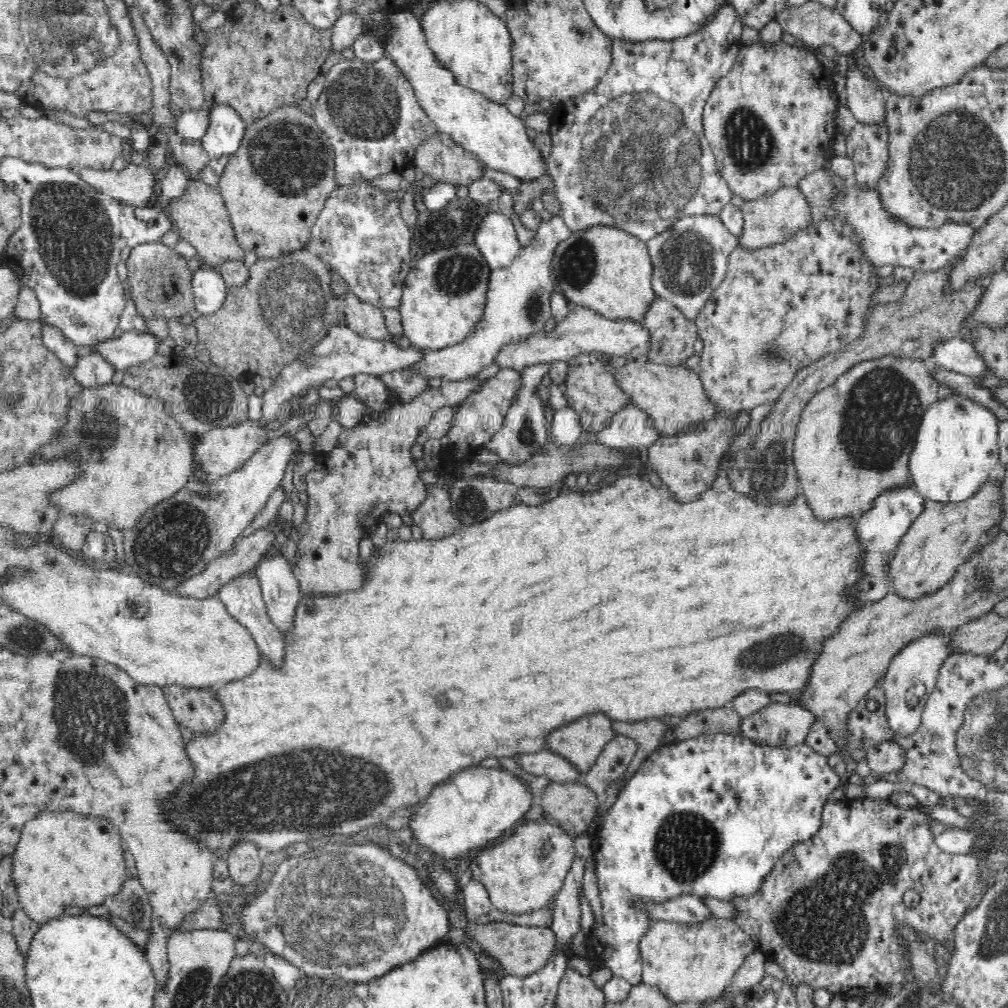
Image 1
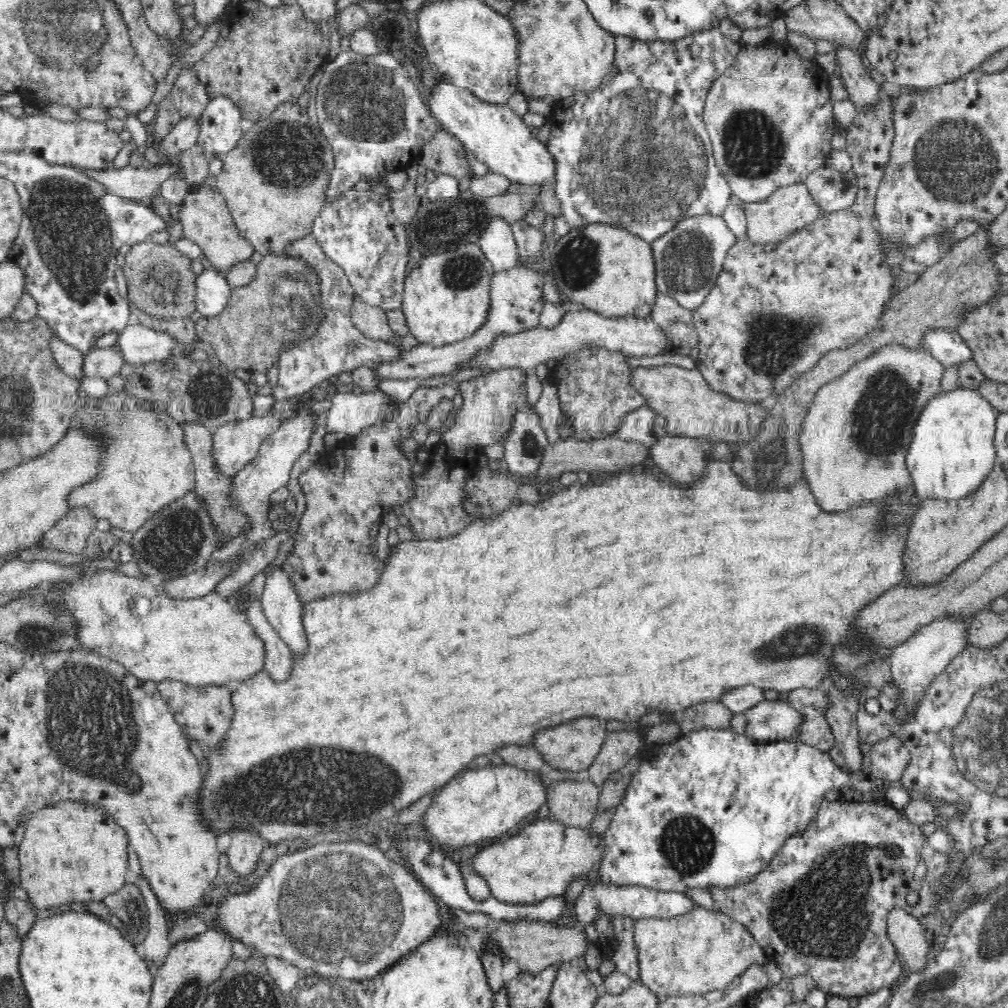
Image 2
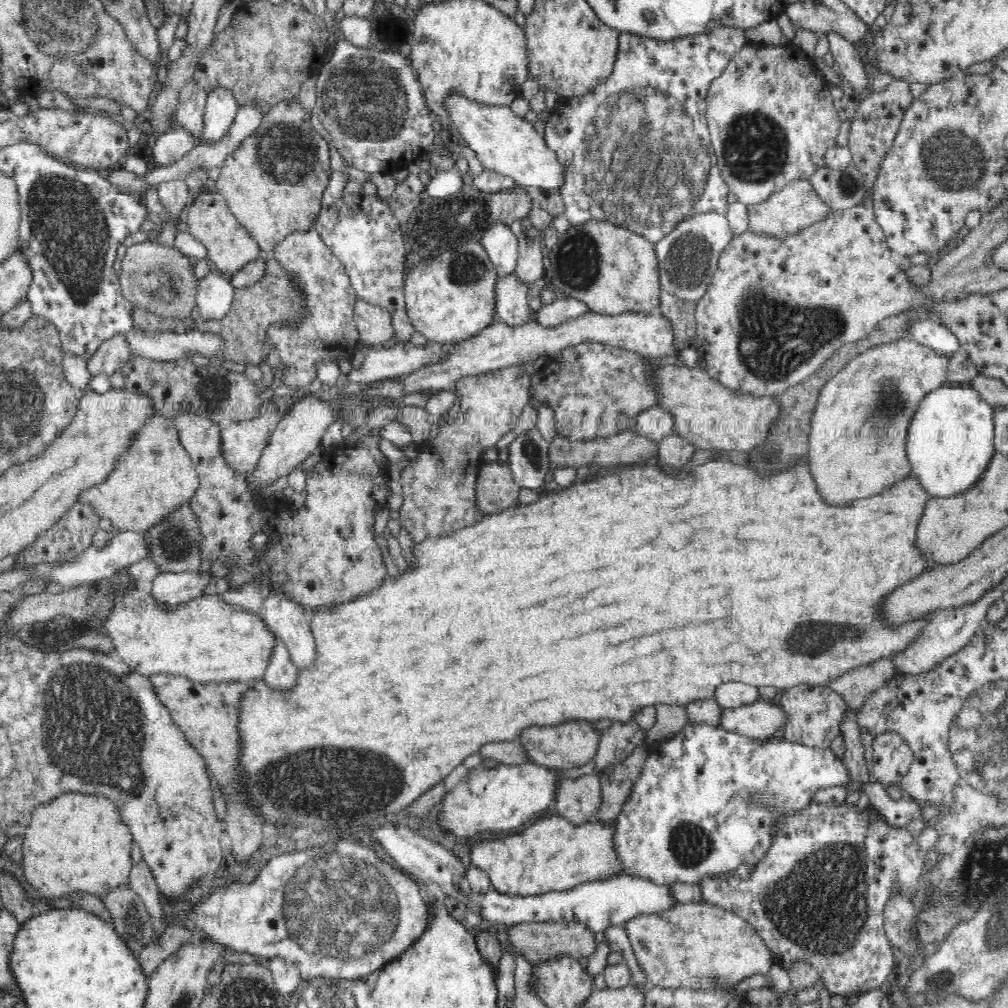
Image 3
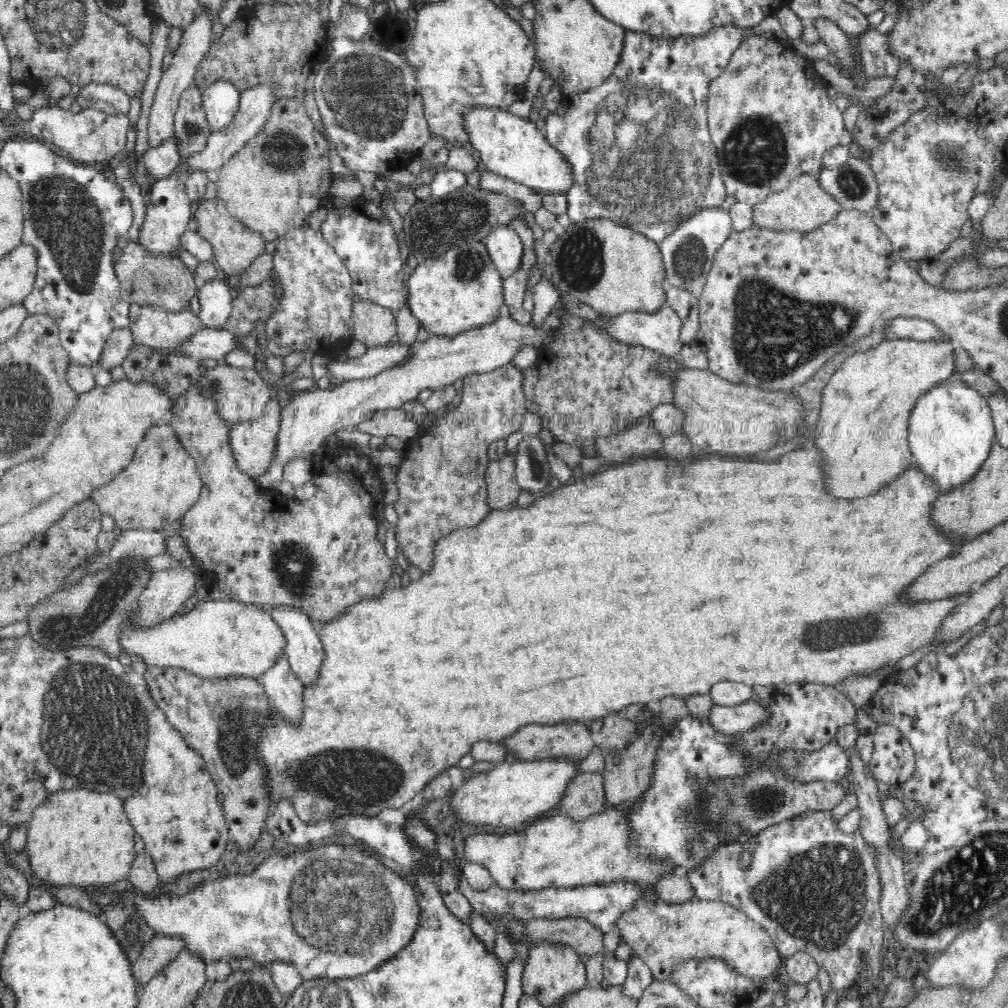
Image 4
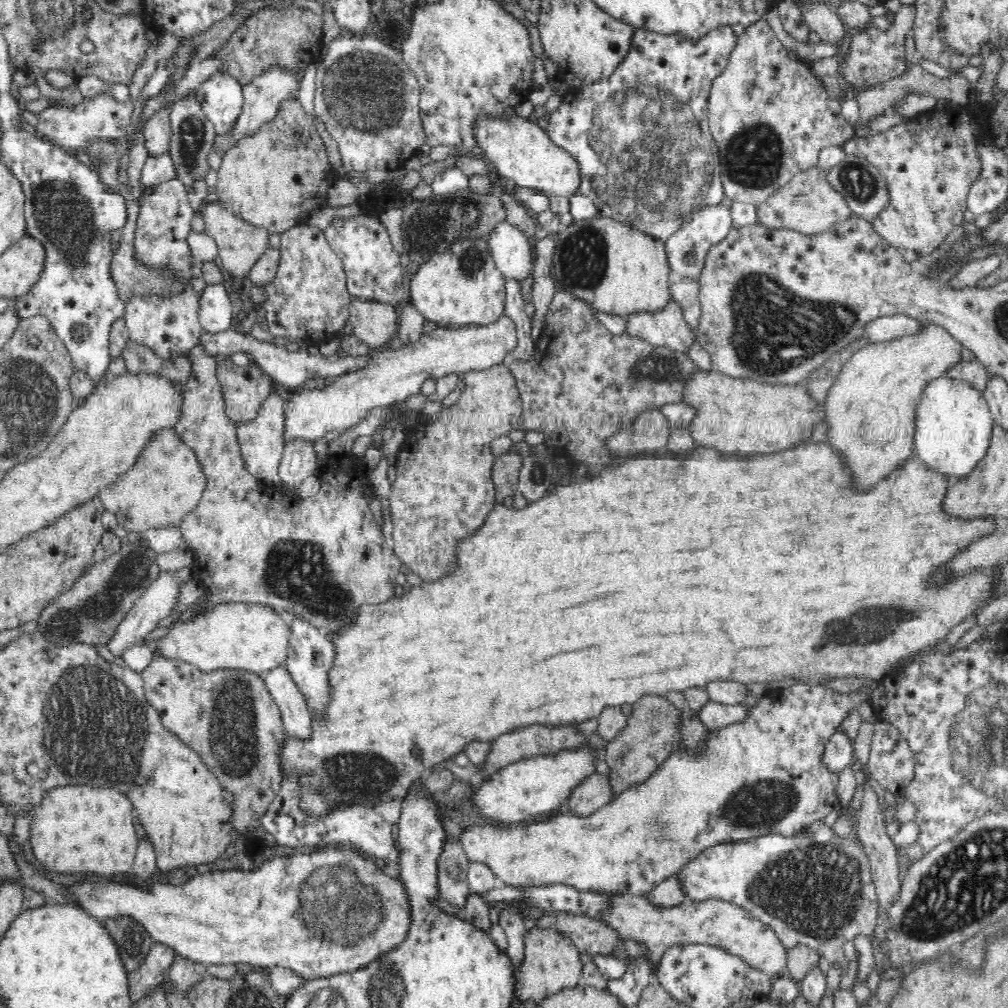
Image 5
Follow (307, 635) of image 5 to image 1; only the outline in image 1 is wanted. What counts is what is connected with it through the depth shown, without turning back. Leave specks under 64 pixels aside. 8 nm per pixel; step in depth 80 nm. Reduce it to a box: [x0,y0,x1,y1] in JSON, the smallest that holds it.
[255,552,303,636]

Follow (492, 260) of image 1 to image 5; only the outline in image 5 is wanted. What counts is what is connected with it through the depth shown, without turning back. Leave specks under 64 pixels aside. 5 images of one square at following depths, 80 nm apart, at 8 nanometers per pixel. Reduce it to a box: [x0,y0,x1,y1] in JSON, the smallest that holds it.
[487,219,532,282]

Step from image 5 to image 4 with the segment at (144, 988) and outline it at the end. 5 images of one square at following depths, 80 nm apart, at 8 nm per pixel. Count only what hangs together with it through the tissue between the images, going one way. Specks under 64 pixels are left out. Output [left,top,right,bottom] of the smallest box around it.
[132,935,184,992]

